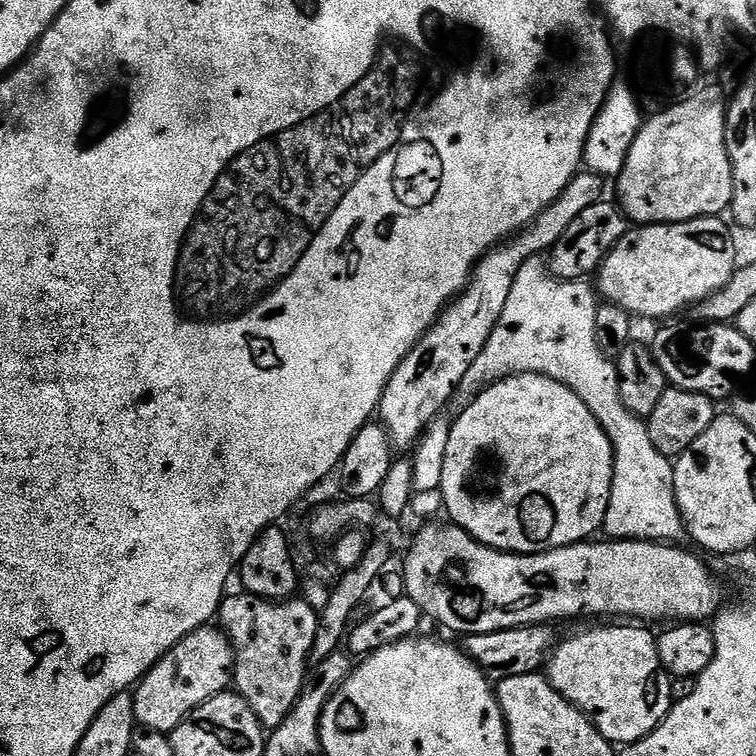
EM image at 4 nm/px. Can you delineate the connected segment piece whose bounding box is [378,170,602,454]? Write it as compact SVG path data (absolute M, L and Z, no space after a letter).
M587 170L577 172L566 190L562 190L558 199L542 210L542 214L495 248L489 248L473 267L472 278L464 291L441 312L426 335L412 347L410 354L406 354L398 370L394 370L378 409L379 423L388 431L388 438L397 453L407 453L423 436L432 419L447 409L457 386L462 378L466 378L466 370L474 366L478 354L482 354L482 346L486 346L490 334L494 334L494 326L498 326L498 318L502 318L502 310L506 307L506 298L510 298L514 274L518 274L522 262L531 256L551 253L562 234L566 234L570 222L574 222L586 206L594 206L601 199L600 184L601 177L596 173Z

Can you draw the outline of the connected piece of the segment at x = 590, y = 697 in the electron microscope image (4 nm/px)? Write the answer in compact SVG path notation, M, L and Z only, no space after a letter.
M632 627L636 628L592 628L569 640L561 639L546 661L546 678L554 690L580 709L592 725L616 746L627 746L650 735L663 722L674 703L673 681L658 658L657 637L644 629L647 627Z

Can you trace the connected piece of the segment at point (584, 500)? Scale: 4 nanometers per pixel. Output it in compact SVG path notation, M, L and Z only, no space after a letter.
M524 372L521 376L508 376L504 380L488 385L477 393L471 406L465 408L453 419L450 430L450 442L446 442L446 462L442 462L442 482L439 495L444 496L444 508L448 511L447 519L457 524L459 528L468 531L475 540L487 544L490 548L499 548L501 552L527 554L529 552L549 552L551 548L568 548L571 544L587 541L595 532L599 533L604 527L606 510L610 506L610 490L614 478L614 458L612 443L602 430L598 418L586 410L586 402L574 394L562 382L552 380L548 376L539 376Z

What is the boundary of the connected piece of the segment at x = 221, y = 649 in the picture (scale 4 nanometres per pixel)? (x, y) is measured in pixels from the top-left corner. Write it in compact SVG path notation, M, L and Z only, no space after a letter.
M216 626L196 628L186 638L182 638L160 661L144 675L144 679L134 688L134 714L137 725L141 728L171 733L189 716L195 708L202 706L219 692L225 691L234 680L234 661L232 643L223 631Z

